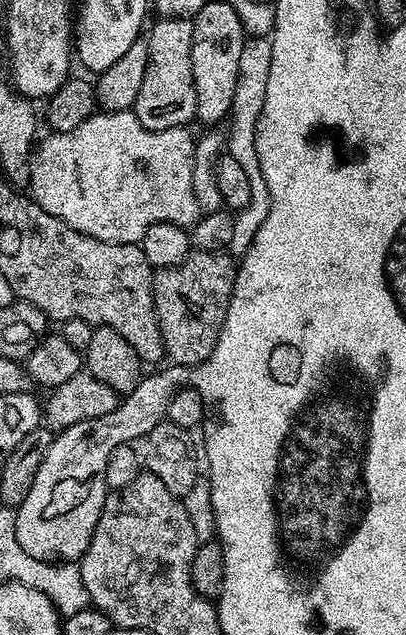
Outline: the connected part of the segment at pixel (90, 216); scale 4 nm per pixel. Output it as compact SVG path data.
M132 110L95 112L87 120L83 120L83 124L79 124L79 128L75 128L71 132L59 132L58 134L46 133L46 138L43 140L41 138L36 143L35 149L32 151L32 178L27 187L28 193L33 201L39 204L39 208L43 208L43 212L63 220L63 224L67 224L81 234L91 236L95 240L107 240L119 244L140 243L142 236L147 232L147 228L151 228L151 224L159 224L160 222L170 222L176 226L186 228L192 227L199 217L199 211L195 200L195 188L192 184L195 138L194 135L189 135L189 132L183 126L167 128L166 130L148 130L143 128L143 124L139 124L139 120L133 115Z

